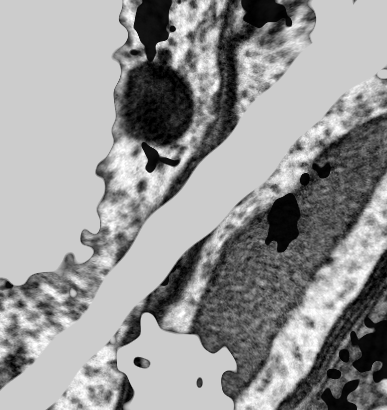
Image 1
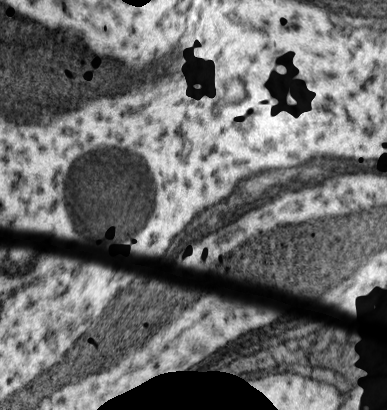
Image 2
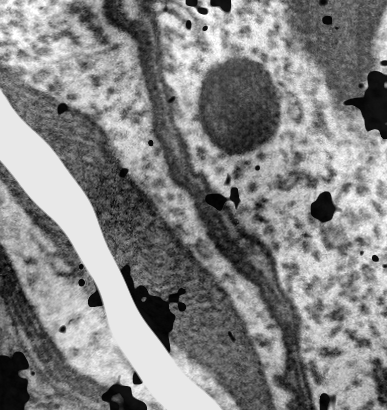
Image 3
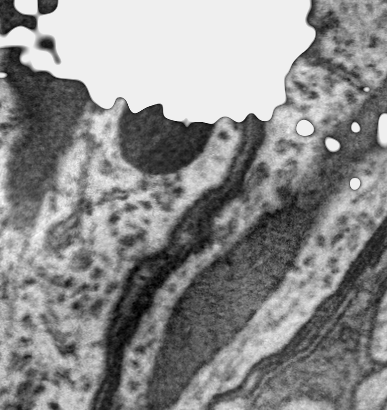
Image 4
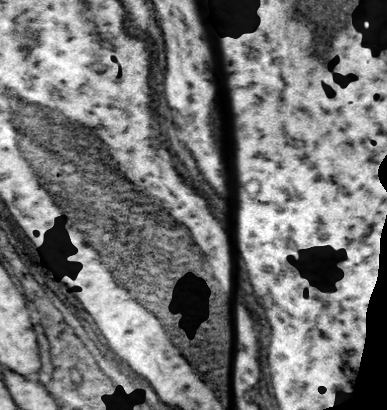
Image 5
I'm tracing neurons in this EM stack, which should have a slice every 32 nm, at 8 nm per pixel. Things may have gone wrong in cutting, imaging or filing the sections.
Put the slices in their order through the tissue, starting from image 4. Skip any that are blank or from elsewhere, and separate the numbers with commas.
4, 2, 3, 1, 5

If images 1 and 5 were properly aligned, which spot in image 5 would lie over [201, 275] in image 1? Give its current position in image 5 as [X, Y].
[217, 258]

